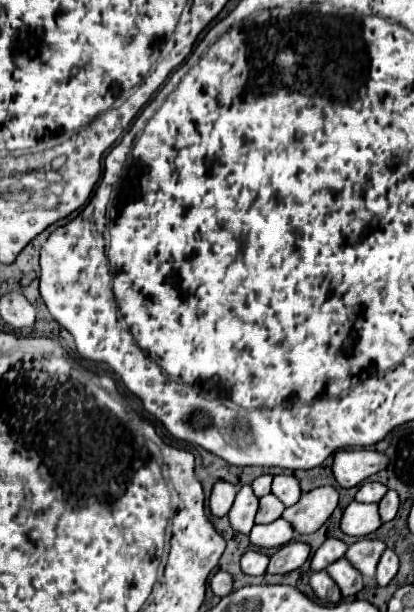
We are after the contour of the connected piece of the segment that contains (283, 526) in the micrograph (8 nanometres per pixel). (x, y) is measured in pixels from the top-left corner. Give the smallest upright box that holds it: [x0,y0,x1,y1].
[250,519,294,549]

